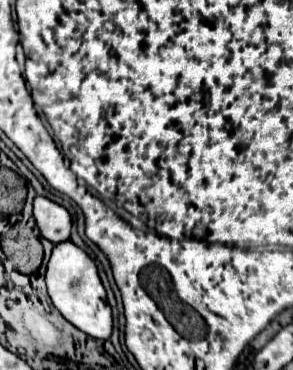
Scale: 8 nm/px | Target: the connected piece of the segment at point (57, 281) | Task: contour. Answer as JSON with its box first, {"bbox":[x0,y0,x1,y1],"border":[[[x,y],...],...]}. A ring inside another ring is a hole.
{"bbox":[46,240,112,340],"border":[[[70,240],[60,242],[54,246],[48,268],[46,268],[46,284],[48,284],[48,294],[54,302],[54,306],[60,310],[60,314],[74,324],[78,330],[86,332],[92,338],[108,340],[112,334],[112,308],[106,300],[106,290],[100,282],[98,270],[94,260],[74,246]]]}

